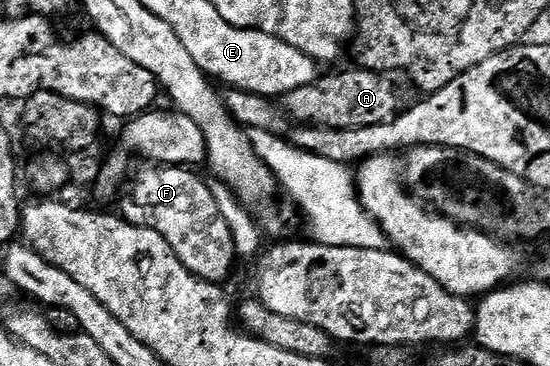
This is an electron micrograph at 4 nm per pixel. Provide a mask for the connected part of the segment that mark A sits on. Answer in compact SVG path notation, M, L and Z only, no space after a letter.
M358 66L352 68L352 72L339 72L336 76L320 75L311 84L286 93L281 100L283 111L296 125L333 130L383 124L398 116L403 96L399 93L399 84L395 78L382 72L369 72Z

